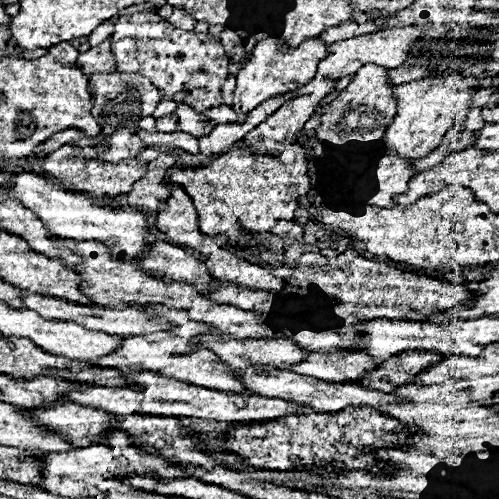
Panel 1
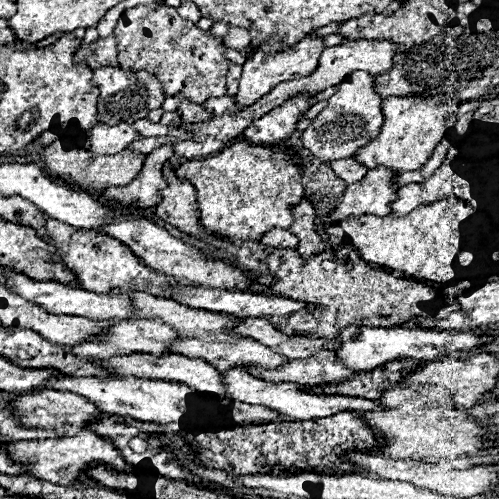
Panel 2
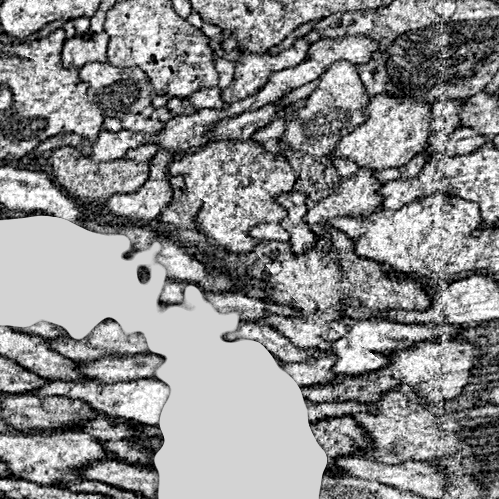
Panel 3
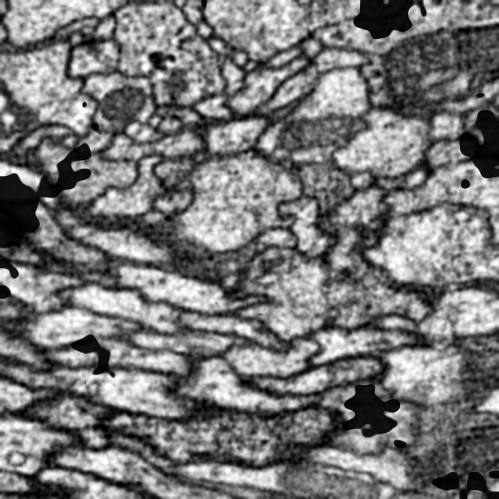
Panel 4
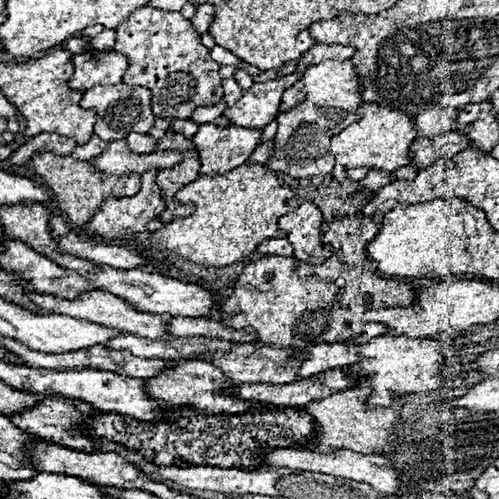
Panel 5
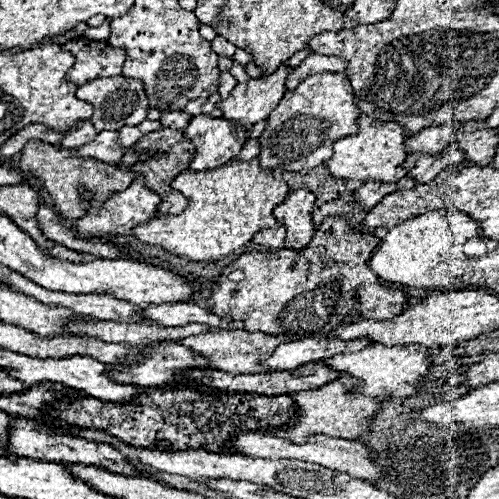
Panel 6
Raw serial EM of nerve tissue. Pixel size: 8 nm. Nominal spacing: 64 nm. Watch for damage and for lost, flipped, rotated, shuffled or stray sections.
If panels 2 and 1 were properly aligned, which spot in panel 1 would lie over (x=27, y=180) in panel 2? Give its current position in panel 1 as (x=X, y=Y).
(x=22, y=189)

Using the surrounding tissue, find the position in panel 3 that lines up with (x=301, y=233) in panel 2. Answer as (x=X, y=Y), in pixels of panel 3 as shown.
(x=292, y=226)

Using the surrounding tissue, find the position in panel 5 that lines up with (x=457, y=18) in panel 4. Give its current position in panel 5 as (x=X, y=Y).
(x=454, y=9)

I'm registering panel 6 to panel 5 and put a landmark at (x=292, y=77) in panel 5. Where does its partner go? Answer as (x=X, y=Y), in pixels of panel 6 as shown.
(x=289, y=68)

